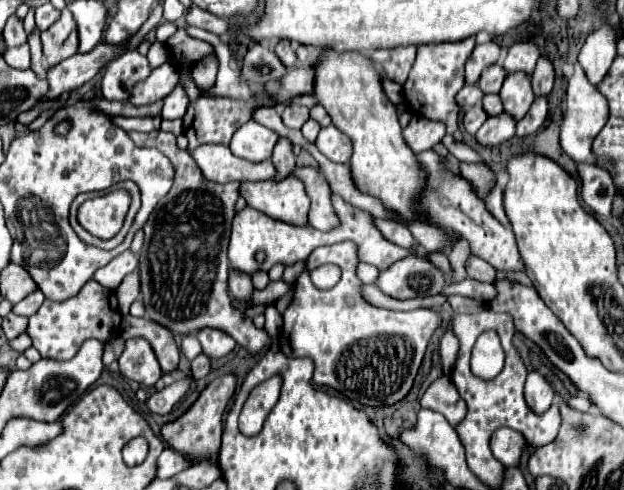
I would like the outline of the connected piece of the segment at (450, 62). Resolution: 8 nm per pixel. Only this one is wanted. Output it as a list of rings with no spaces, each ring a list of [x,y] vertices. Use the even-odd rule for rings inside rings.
[[[467,37],[455,43],[425,43],[417,47],[417,59],[403,85],[405,101],[411,111],[447,125],[447,133],[455,133],[459,127],[459,107],[455,93],[465,85],[465,63],[475,47],[475,37]]]

